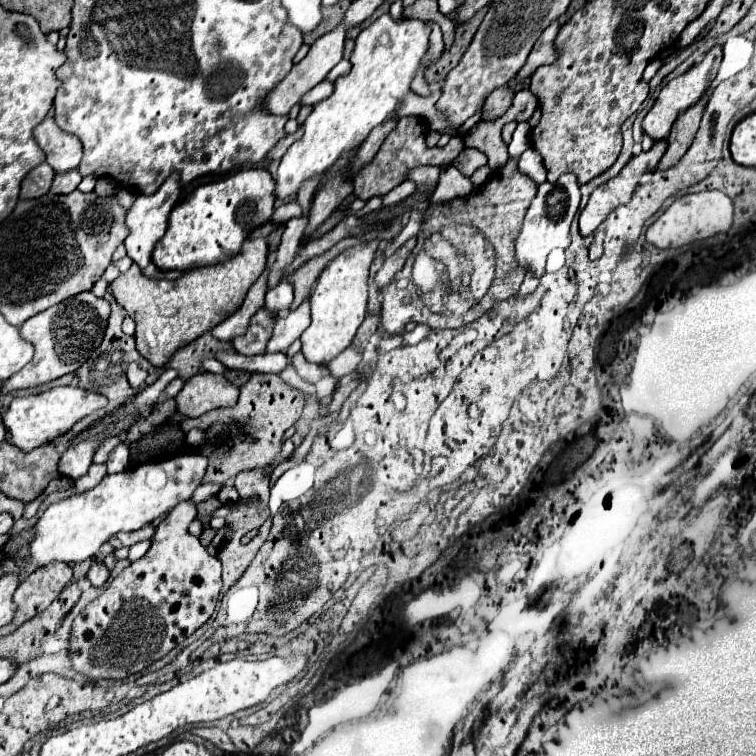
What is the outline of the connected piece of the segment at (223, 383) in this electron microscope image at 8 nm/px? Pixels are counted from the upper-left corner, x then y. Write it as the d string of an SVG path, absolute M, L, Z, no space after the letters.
M197 374L187 380L177 394L177 410L189 418L203 416L209 410L237 404L239 386L227 380L223 374Z

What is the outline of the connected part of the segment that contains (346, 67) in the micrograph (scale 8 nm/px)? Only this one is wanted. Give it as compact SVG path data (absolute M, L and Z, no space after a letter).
M341 60L339 64L335 64L331 70L329 70L329 74L325 76L325 80L329 80L329 82L335 82L337 78L341 78L341 76L347 76L351 72L351 62L349 60Z

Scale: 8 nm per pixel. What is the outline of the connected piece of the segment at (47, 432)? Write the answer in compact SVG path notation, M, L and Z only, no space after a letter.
M57 386L51 390L45 390L41 394L29 394L13 398L9 410L3 416L3 424L7 428L7 442L21 448L23 452L29 452L45 442L55 440L57 436L65 434L77 420L91 414L93 410L99 410L107 404L105 396L95 392L85 392L81 388L73 386Z

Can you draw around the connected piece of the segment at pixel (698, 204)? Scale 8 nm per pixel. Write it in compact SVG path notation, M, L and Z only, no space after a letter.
M705 190L697 194L685 194L677 198L649 228L647 242L657 248L679 248L695 240L711 238L719 232L727 232L733 224L733 200L719 190Z

